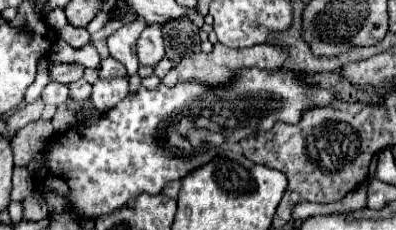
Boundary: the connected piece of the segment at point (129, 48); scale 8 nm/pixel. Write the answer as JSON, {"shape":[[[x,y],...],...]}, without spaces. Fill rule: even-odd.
{"shape":[[[132,20],[132,22],[124,24],[120,30],[116,30],[112,36],[108,36],[110,54],[126,66],[128,76],[134,76],[138,72],[140,64],[138,64],[138,56],[136,56],[134,48],[136,48],[136,40],[144,28],[146,28],[146,22]]]}

